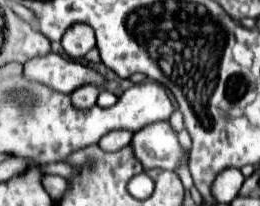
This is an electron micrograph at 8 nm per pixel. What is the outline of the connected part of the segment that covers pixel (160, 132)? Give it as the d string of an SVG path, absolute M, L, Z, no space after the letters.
M168 120L154 122L144 126L144 130L138 130L132 138L132 148L146 170L178 170L190 162L190 152L178 142L178 134Z

